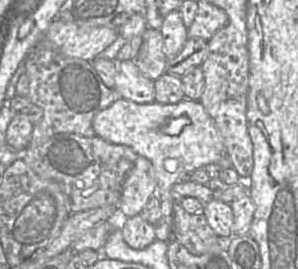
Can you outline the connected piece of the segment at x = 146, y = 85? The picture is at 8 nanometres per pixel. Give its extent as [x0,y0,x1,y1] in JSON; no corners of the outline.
[114,60,155,104]

